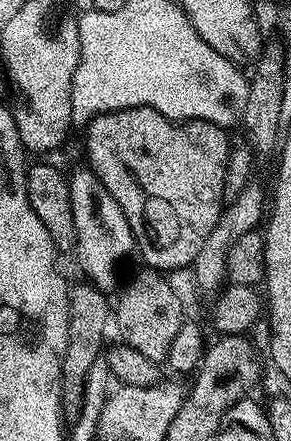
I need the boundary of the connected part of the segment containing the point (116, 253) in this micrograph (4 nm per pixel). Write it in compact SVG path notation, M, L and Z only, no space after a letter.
M82 167L71 173L69 177L69 190L71 191L71 211L75 215L75 235L77 248L75 257L81 260L85 273L90 282L102 291L116 290L117 272L121 264L129 257L129 252L134 252L135 242L133 232L129 226L127 215L111 199L111 191L103 187L103 183L96 177L92 169Z

